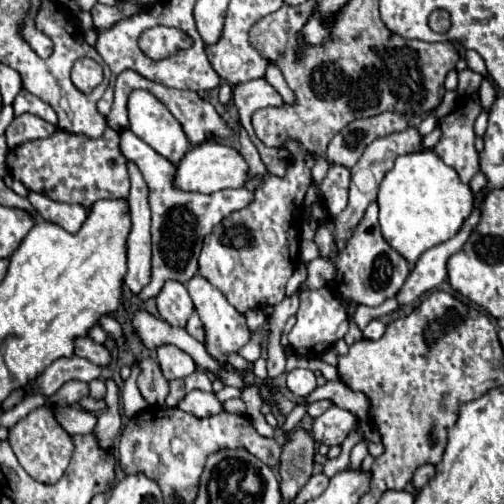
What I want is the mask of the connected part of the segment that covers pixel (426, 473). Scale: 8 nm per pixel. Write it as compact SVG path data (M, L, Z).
M421 465L421 467L413 473L411 483L413 483L415 489L421 489L433 475L435 475L435 467L433 467L433 465Z

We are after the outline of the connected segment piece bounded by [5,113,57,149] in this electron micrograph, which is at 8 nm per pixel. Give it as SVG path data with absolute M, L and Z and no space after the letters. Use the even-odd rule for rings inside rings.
M23 113L11 121L5 135L7 135L7 145L13 149L13 147L23 145L23 143L33 141L33 139L51 137L55 131L57 131L57 127L43 121L41 117L31 115L31 113Z

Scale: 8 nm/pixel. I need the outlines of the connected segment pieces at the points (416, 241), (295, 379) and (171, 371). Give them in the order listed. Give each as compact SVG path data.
M425 149L425 151L413 151L407 155L399 155L395 159L393 169L387 171L381 181L377 203L379 203L381 233L383 233L385 241L395 251L399 251L411 265L415 265L415 261L427 249L431 249L439 243L445 243L457 235L457 231L461 229L461 225L469 219L469 215L473 211L473 193L471 193L471 187L459 179L459 175L453 167L445 165L443 159L433 149Z
M293 369L287 373L287 387L295 397L307 397L315 387L315 375L305 369Z
M161 345L157 349L157 361L159 361L161 371L163 371L167 381L173 381L173 379L179 379L179 377L187 377L187 375L191 375L197 369L197 365L191 359L191 355L181 351L175 345Z

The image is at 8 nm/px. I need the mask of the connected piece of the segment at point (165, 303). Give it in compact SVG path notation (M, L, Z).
M169 281L157 295L157 309L161 319L173 327L185 327L189 315L193 313L193 301L183 283Z

